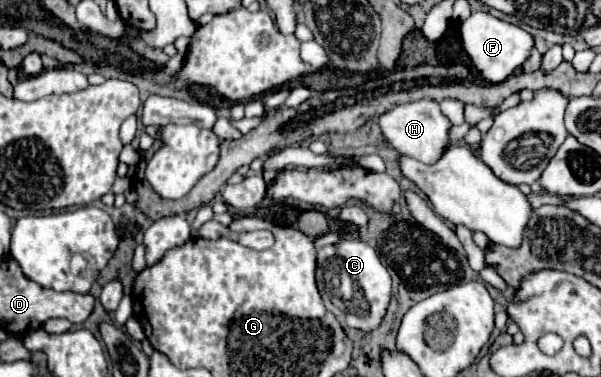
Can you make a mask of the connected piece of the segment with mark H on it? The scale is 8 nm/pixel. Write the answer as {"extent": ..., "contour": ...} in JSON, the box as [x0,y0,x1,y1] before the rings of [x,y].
{"extent":[377,99,449,163],"contour":[[[419,99],[419,101],[409,101],[401,103],[377,117],[377,123],[381,127],[381,133],[385,139],[399,151],[405,153],[417,161],[423,163],[435,163],[439,159],[439,153],[443,153],[443,145],[449,141],[447,139],[447,129],[449,129],[449,119],[443,115],[439,109],[439,103],[433,99]]]}

